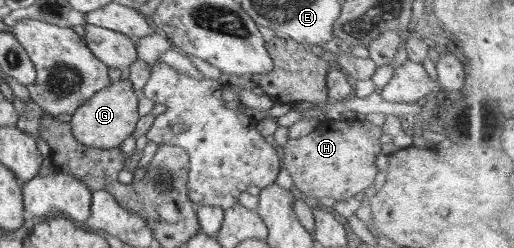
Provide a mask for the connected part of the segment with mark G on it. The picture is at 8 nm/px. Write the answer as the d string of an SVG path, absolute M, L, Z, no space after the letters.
M129 79L98 90L72 114L69 122L72 136L84 146L112 150L121 147L123 141L132 136L140 118L138 100Z

